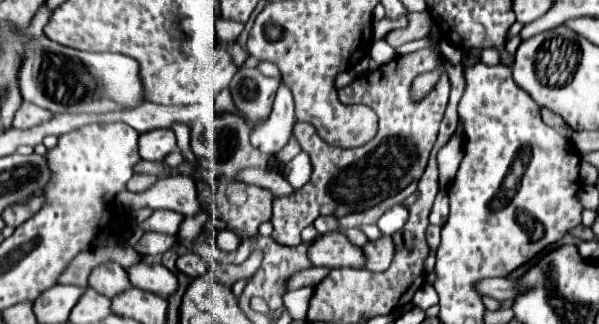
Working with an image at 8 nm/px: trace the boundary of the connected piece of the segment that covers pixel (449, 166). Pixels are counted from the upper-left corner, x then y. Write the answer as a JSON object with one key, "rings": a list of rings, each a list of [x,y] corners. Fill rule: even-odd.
{"rings":[[[455,133],[439,151],[437,155],[437,167],[439,167],[439,185],[445,191],[459,169],[459,163],[463,159],[463,137],[461,133]]]}

